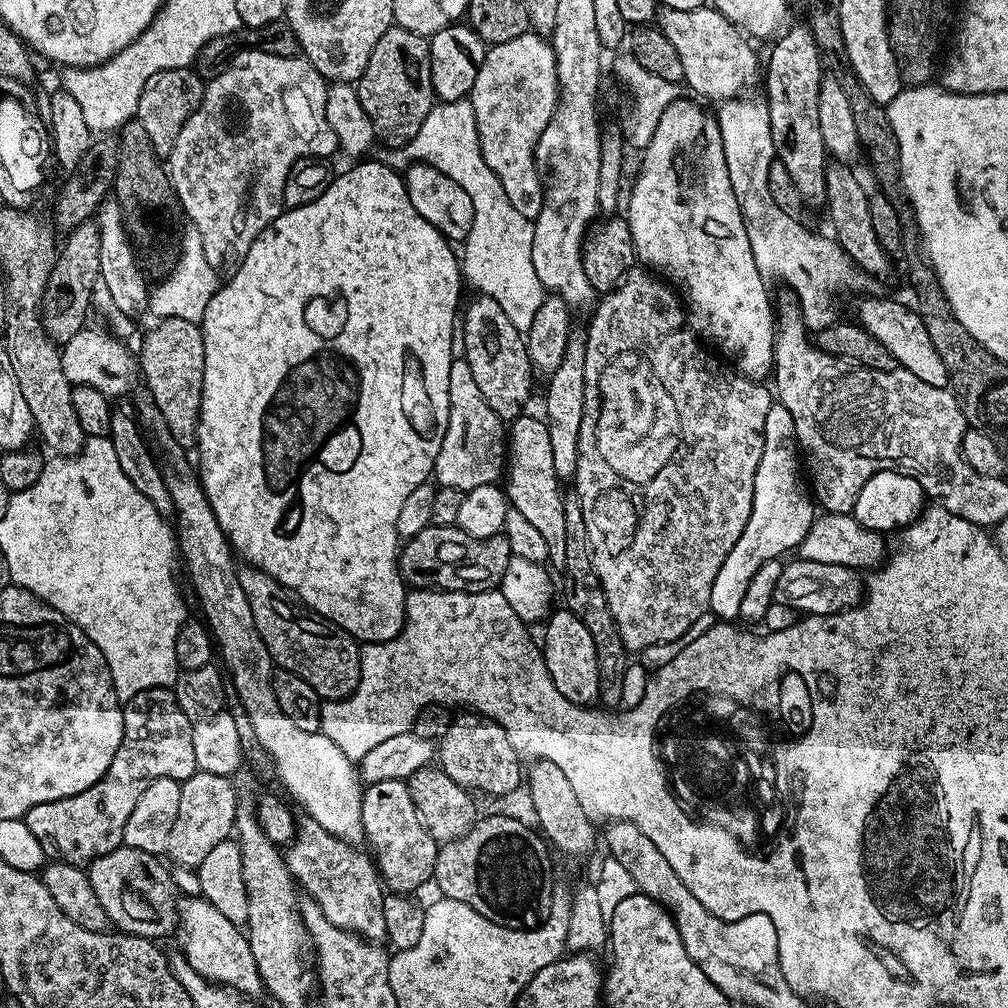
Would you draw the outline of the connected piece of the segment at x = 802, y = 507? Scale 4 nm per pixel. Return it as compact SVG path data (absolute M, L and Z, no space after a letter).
M773 402L770 414L766 414L762 458L758 458L758 474L754 474L754 502L746 530L742 530L742 538L734 542L734 550L726 554L726 562L722 562L718 575L714 578L714 586L710 586L708 606L721 621L732 622L739 617L742 597L750 587L754 574L758 574L758 569L766 566L766 562L783 557L783 552L788 552L791 548L792 551L799 549L802 538L806 538L812 521L818 515L802 475L801 456L790 410Z

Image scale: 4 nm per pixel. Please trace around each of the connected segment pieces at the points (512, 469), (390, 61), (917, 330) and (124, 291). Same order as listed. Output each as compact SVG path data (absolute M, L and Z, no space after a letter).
M531 414L519 416L511 421L506 442L506 475L504 478L505 495L509 507L518 510L529 519L533 527L541 531L548 550L547 563L558 574L566 566L566 520L561 481L554 472L554 458L551 456L550 432L548 423L541 417Z
M388 28L378 38L378 46L374 46L374 54L370 54L370 62L366 62L366 70L355 90L366 118L374 126L377 141L388 148L402 150L418 134L434 103L428 40L405 28Z
M864 300L857 306L856 316L860 327L874 334L874 338L878 338L878 342L882 342L882 346L894 354L899 367L914 374L914 378L922 378L922 382L930 386L949 387L948 371L942 363L942 354L934 350L934 342L930 342L930 334L922 318L909 305L907 308L896 300Z
M105 198L96 212L94 223L98 226L100 243L99 283L108 291L108 296L121 317L137 318L136 316L145 315L148 312L150 284L142 271L138 253L132 246L132 238L128 235L128 227L120 203L114 198Z

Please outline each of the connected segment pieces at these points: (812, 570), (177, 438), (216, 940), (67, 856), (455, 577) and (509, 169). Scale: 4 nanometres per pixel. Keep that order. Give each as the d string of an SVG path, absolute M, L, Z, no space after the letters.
M793 558L784 564L774 588L774 601L792 607L797 614L809 616L825 617L835 612L845 612L848 608L856 607L866 591L860 576L861 573L855 568Z
M170 318L153 323L144 345L138 350L138 372L143 387L152 395L172 436L173 445L195 449L196 427L202 402L204 373L204 336L199 323Z
M188 894L178 904L179 951L188 960L190 967L202 974L213 984L223 984L243 992L249 998L261 995L262 985L254 954L250 954L250 942L247 935L226 914L214 910L209 900L199 894Z
M172 688L142 690L126 701L123 710L122 742L104 777L94 782L90 790L82 790L82 794L58 802L42 802L42 806L34 806L22 817L49 861L84 866L102 854L110 854L123 845L126 818L130 818L138 798L142 798L142 790L150 782L167 776L183 782L199 771L194 755L193 721L178 706Z
M437 524L407 537L398 552L400 576L413 589L435 588L441 592L487 592L499 585L513 554L503 536L474 538L459 526L447 528Z
M531 30L518 38L510 38L510 42L491 45L485 51L484 60L474 78L470 99L478 126L478 142L482 150L482 158L486 166L494 170L498 182L502 182L502 190L506 190L506 198L510 198L510 206L514 206L517 217L524 222L536 220L545 204L544 184L540 180L540 171L536 169L536 147L554 114L559 93L556 55L552 45L545 37Z

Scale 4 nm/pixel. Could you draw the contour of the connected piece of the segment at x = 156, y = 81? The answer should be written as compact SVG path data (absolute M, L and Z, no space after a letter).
M191 67L162 70L146 78L138 98L135 119L139 120L146 130L150 145L153 146L158 157L167 158L172 153L174 142L178 142L178 134L182 131L182 126L186 126L190 114L198 110L204 97L205 87L205 77Z

